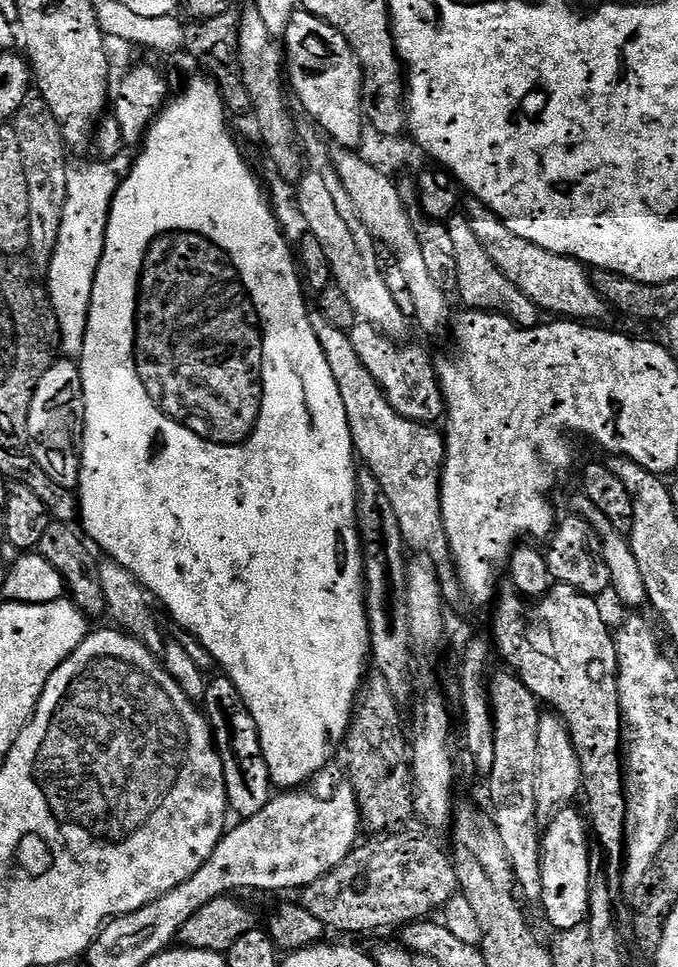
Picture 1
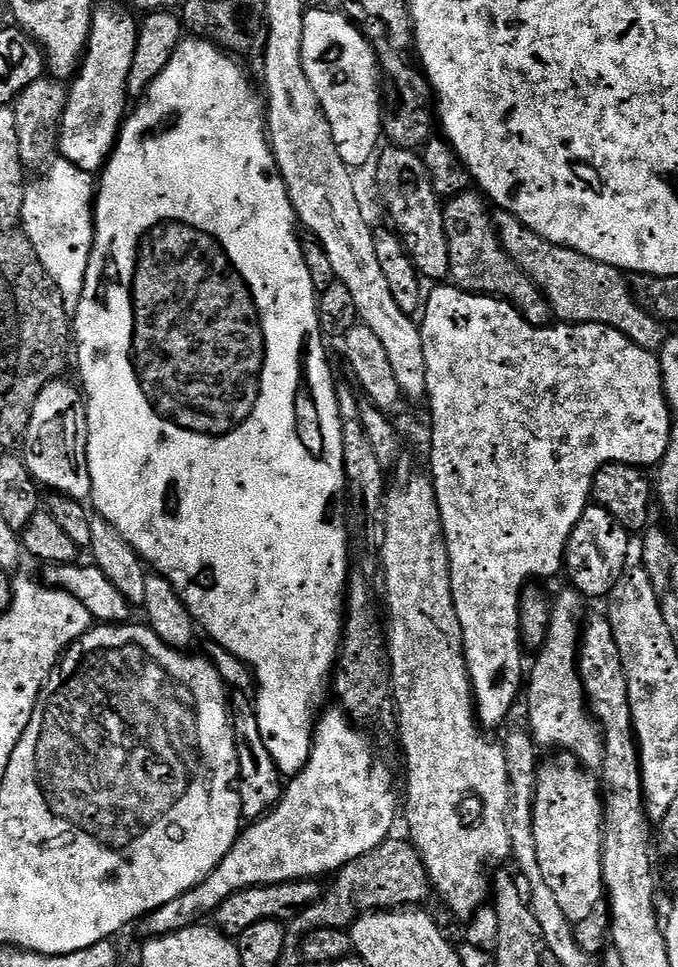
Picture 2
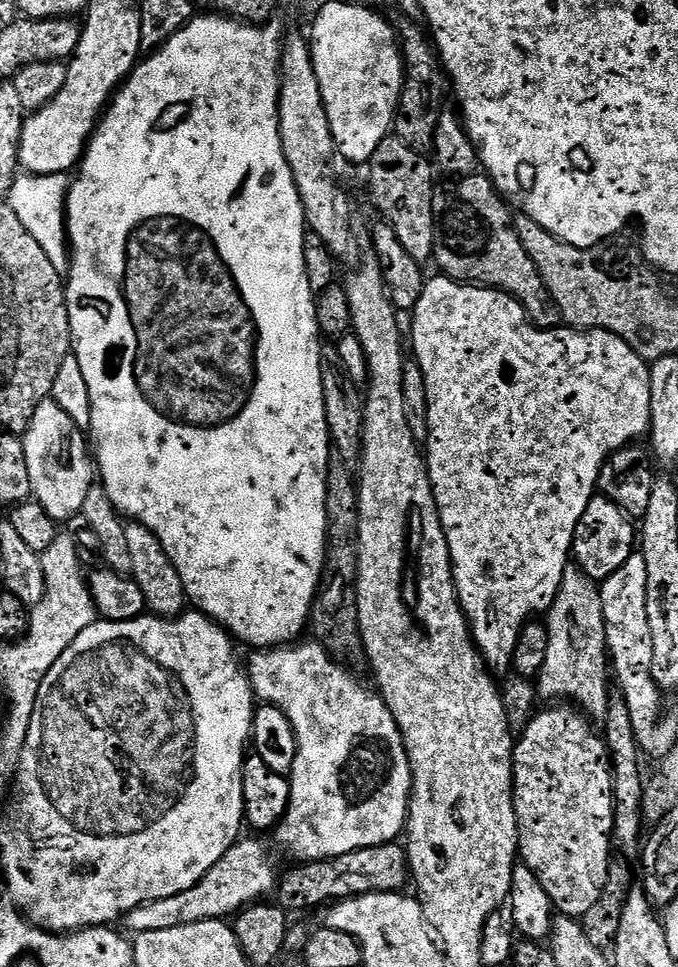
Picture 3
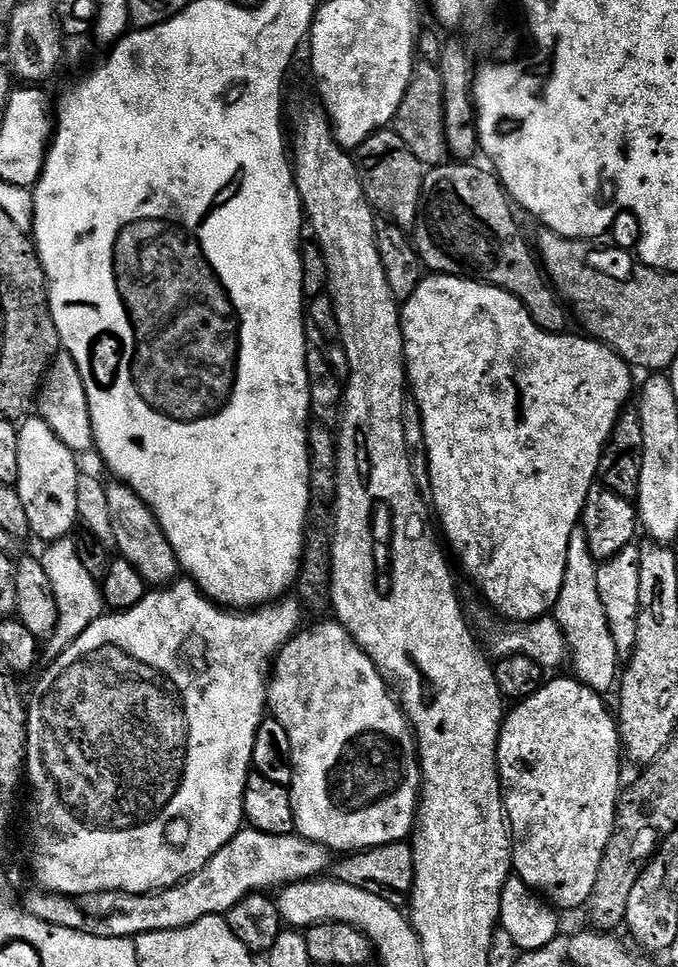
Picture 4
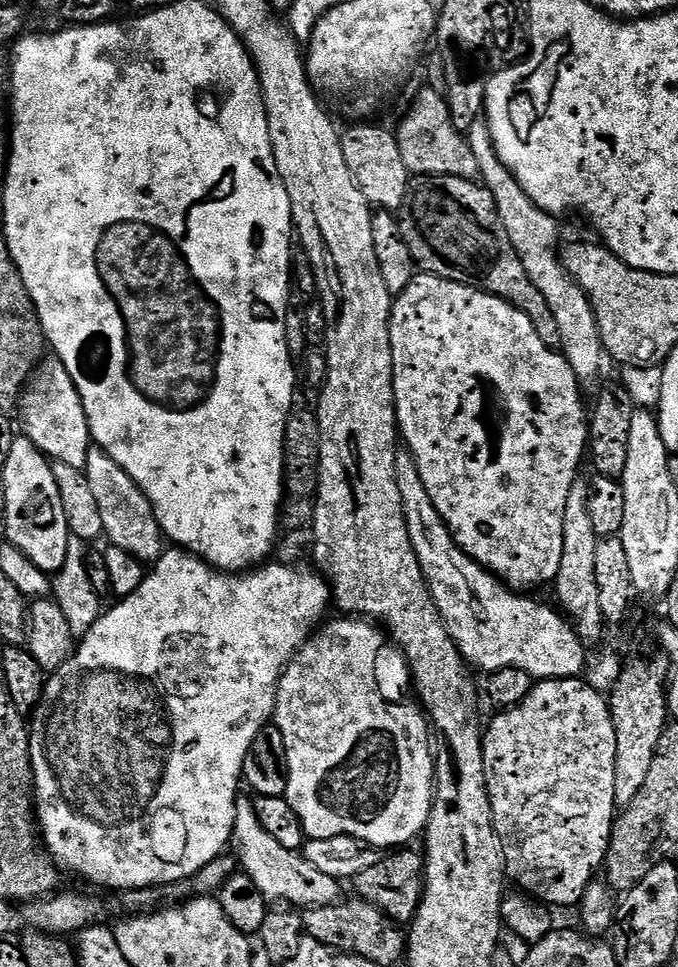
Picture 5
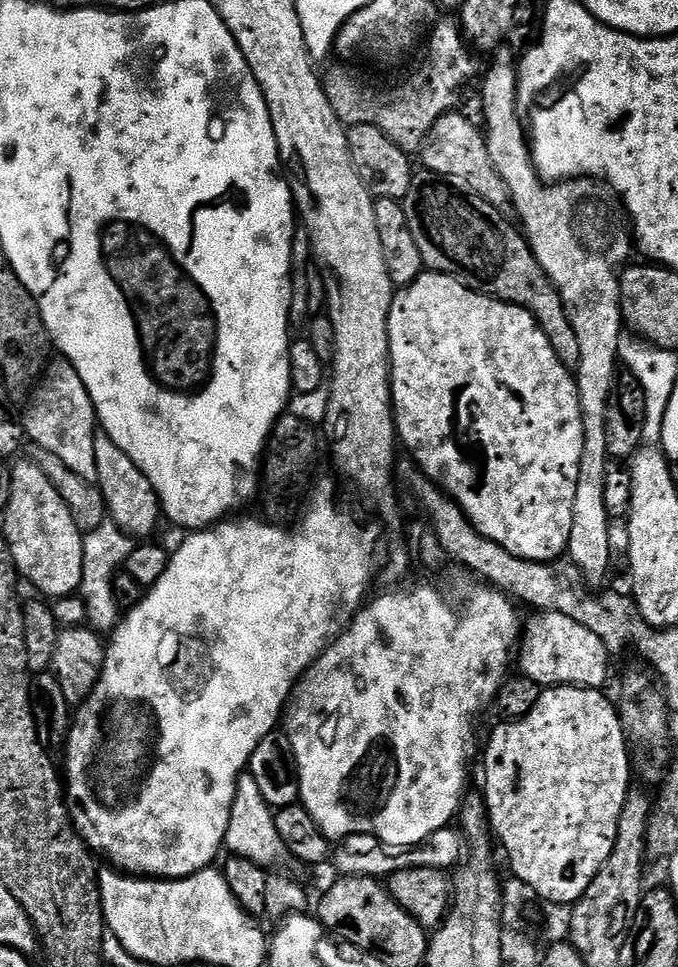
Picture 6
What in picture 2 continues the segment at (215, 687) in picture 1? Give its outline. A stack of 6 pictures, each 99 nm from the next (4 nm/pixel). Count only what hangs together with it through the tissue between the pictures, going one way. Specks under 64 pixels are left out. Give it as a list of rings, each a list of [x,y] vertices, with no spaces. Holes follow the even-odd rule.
[[[239,690],[230,696],[230,715],[236,730],[236,753],[240,774],[238,787],[240,790],[240,814],[245,821],[255,822],[261,816],[272,811],[283,796],[285,785],[274,758],[270,758],[270,750],[266,750],[266,742],[262,742],[262,734],[256,721],[256,705],[249,693]]]

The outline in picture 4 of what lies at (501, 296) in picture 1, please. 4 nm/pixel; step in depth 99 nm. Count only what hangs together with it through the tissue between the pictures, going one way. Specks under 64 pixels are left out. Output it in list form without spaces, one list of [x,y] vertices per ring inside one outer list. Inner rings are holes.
[[[445,162],[429,167],[424,178],[424,199],[422,217],[411,224],[409,233],[414,235],[416,252],[429,273],[441,276],[462,276],[470,280],[493,284],[505,288],[524,303],[524,309],[544,332],[564,334],[569,331],[568,312],[570,308],[561,293],[550,283],[543,267],[538,262],[534,248],[528,245],[528,228],[520,219],[529,217],[527,209],[514,203],[495,171],[479,168],[476,162]]]

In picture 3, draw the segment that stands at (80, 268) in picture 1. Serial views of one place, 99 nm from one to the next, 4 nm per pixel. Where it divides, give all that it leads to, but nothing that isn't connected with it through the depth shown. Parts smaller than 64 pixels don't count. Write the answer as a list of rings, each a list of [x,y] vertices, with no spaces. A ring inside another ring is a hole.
[[[17,173],[8,195],[8,203],[22,226],[37,239],[38,244],[50,259],[54,268],[65,275],[71,267],[71,251],[67,232],[67,199],[70,187],[69,177],[65,173],[36,175]]]

